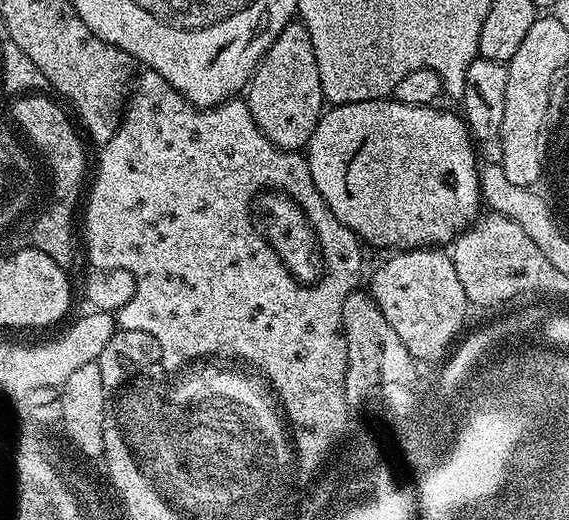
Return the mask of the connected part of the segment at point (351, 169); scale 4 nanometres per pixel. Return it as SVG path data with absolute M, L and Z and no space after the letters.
M391 98L382 100L367 100L366 102L350 102L329 107L321 116L314 134L306 149L306 159L310 166L310 174L314 178L314 186L322 194L326 206L347 228L354 233L365 245L373 244L376 248L392 248L388 250L407 250L410 248L435 248L451 245L457 236L476 223L482 212L480 199L480 183L478 182L478 155L472 149L474 137L468 131L467 124L459 115L447 112L441 106L406 106Z

